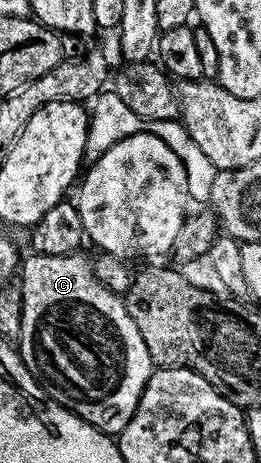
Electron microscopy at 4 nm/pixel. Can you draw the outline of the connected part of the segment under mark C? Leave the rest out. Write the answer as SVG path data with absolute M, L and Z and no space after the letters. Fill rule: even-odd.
M32 253L29 256L25 263L23 260L18 271L18 282L22 289L22 333L18 344L20 359L26 365L29 373L36 378L40 388L51 399L58 401L58 405L70 409L78 417L82 417L82 421L94 425L94 429L98 429L102 434L109 437L119 436L120 431L126 429L130 417L134 417L134 409L138 409L138 401L146 389L146 381L154 370L152 358L146 349L146 341L142 341L142 333L138 333L138 325L134 325L134 320L130 318L130 313L126 309L123 298L115 295L110 289L106 289L106 285L102 285L102 281L98 281L98 277L94 277L89 256L84 256L84 253L63 255L62 257Z

